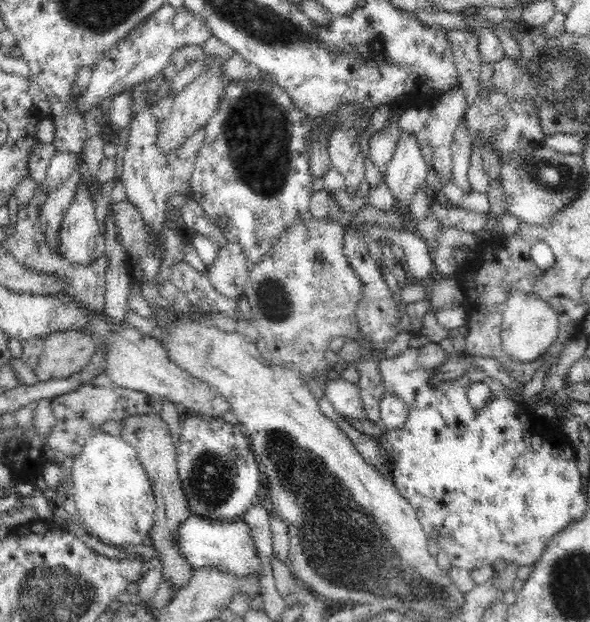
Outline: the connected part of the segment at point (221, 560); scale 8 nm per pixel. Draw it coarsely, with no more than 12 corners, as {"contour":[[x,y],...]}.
{"contour":[[192,513],[173,540],[195,570],[260,577],[243,519]]}

